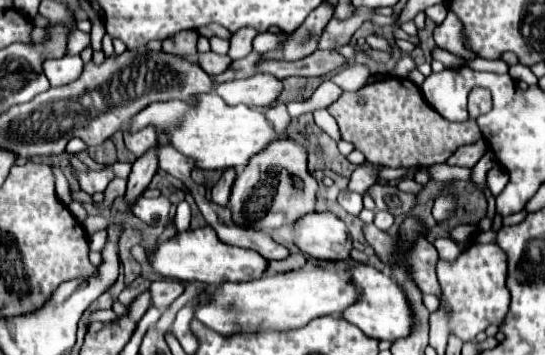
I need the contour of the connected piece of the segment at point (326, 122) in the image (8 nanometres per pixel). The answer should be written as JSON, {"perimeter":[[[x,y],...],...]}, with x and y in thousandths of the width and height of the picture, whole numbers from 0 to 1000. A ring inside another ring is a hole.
{"perimeter":[[[582,307],[574,315],[576,341],[596,369],[604,375],[615,397],[622,397],[622,369],[618,369],[618,346],[615,335],[606,324],[600,307]]]}

